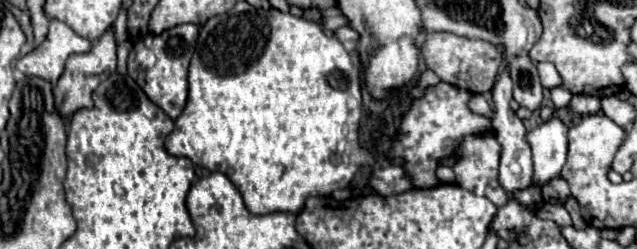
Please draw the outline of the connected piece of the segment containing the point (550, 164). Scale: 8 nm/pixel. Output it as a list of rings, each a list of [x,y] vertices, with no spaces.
[[[552,117],[526,133],[526,141],[532,147],[534,181],[544,185],[544,181],[558,177],[568,153],[568,125],[560,117]]]

